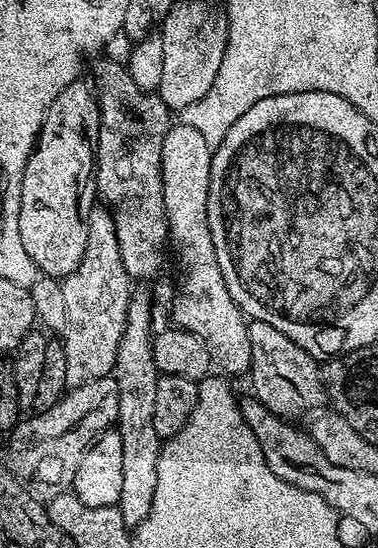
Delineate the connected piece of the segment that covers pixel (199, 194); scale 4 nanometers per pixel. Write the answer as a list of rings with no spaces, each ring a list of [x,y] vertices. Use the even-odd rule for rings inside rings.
[[[177,122],[165,134],[161,179],[166,224],[170,230],[168,243],[172,251],[174,247],[179,271],[178,292],[174,295],[170,315],[175,328],[190,331],[206,343],[213,366],[219,372],[234,376],[241,371],[242,374],[249,372],[252,341],[248,341],[250,323],[232,293],[228,293],[228,285],[224,285],[224,273],[220,273],[220,261],[216,261],[216,245],[212,245],[212,229],[207,219],[212,159],[213,148],[201,132],[187,123]]]

